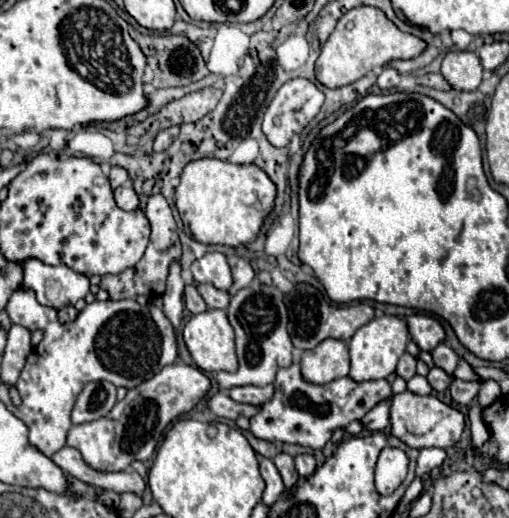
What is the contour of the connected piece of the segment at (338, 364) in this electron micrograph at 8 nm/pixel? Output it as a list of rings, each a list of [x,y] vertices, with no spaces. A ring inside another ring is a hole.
[[[324,340],[314,350],[306,350],[300,358],[302,376],[312,384],[328,384],[350,372],[350,350],[342,340]]]

